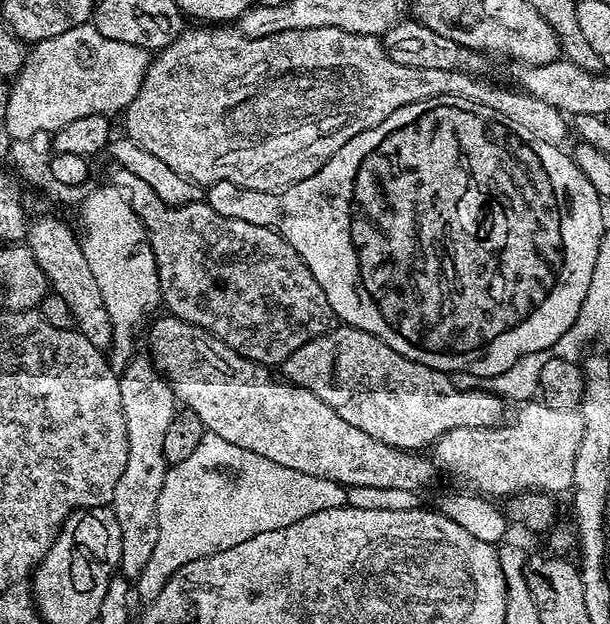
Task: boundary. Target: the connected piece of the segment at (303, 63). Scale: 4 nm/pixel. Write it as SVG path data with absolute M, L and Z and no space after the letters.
M221 27L217 33L206 33L203 29L184 31L173 44L167 46L158 54L159 57L150 62L147 67L147 78L143 80L143 86L137 91L137 95L127 104L125 116L127 116L126 136L130 137L145 151L151 155L157 156L166 166L171 167L175 173L187 178L188 182L195 183L200 181L203 187L210 187L219 181L228 181L238 185L241 189L256 189L262 193L274 193L282 191L289 185L296 185L305 179L309 179L321 167L325 167L327 160L349 139L361 135L369 127L389 119L393 111L405 107L409 103L418 101L434 101L436 99L462 99L464 101L476 101L479 105L489 107L493 112L501 114L505 119L525 127L533 139L541 139L541 143L549 143L549 147L563 149L566 146L567 133L569 135L568 118L557 107L545 103L545 99L537 99L533 95L522 91L511 89L498 89L495 85L482 85L479 79L476 79L470 73L462 73L454 69L445 71L437 67L409 67L402 65L392 59L387 50L383 48L382 40L373 35L364 35L362 33L350 33L341 31L337 27L317 27L316 29L294 29L293 31L281 31L273 35L264 37L244 37L238 31L230 33L229 28Z

